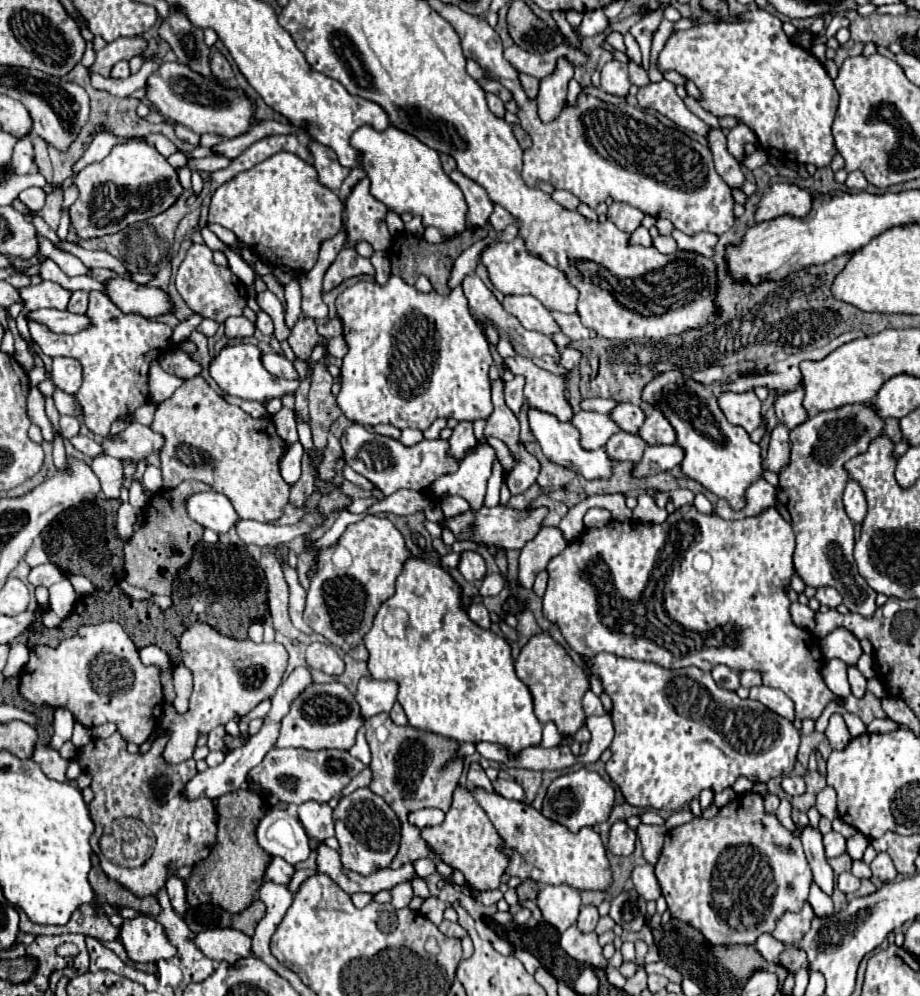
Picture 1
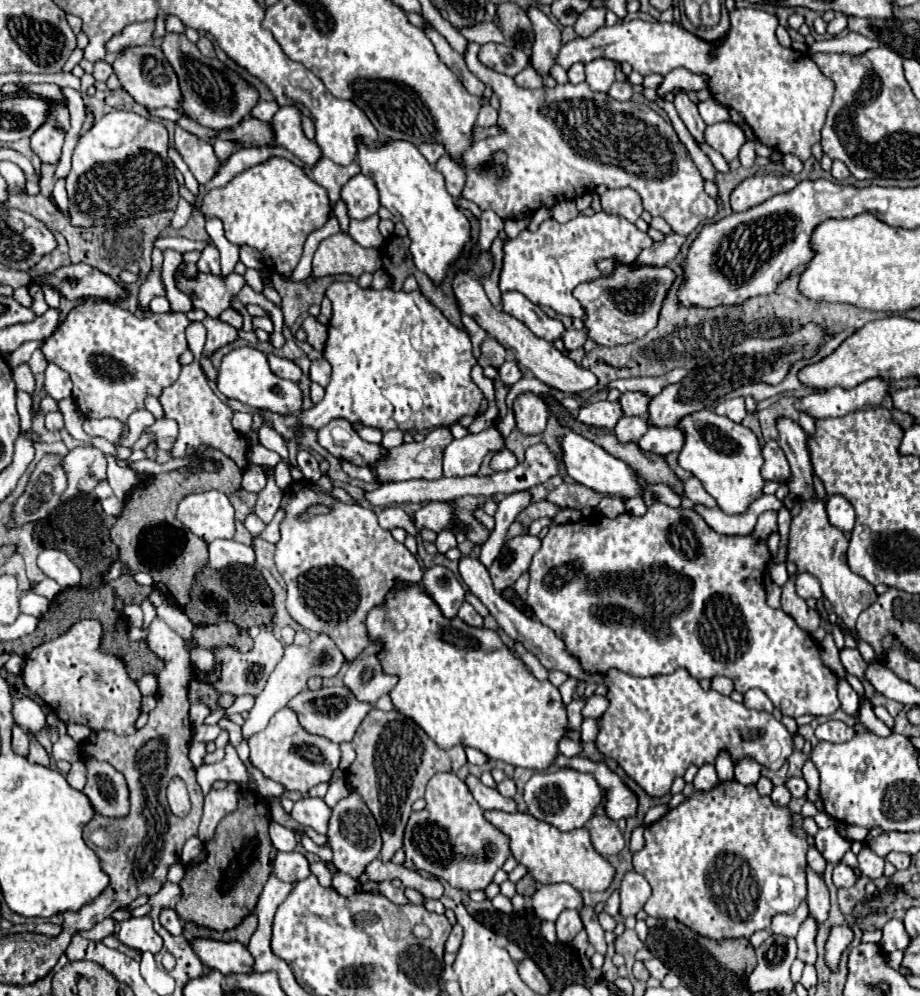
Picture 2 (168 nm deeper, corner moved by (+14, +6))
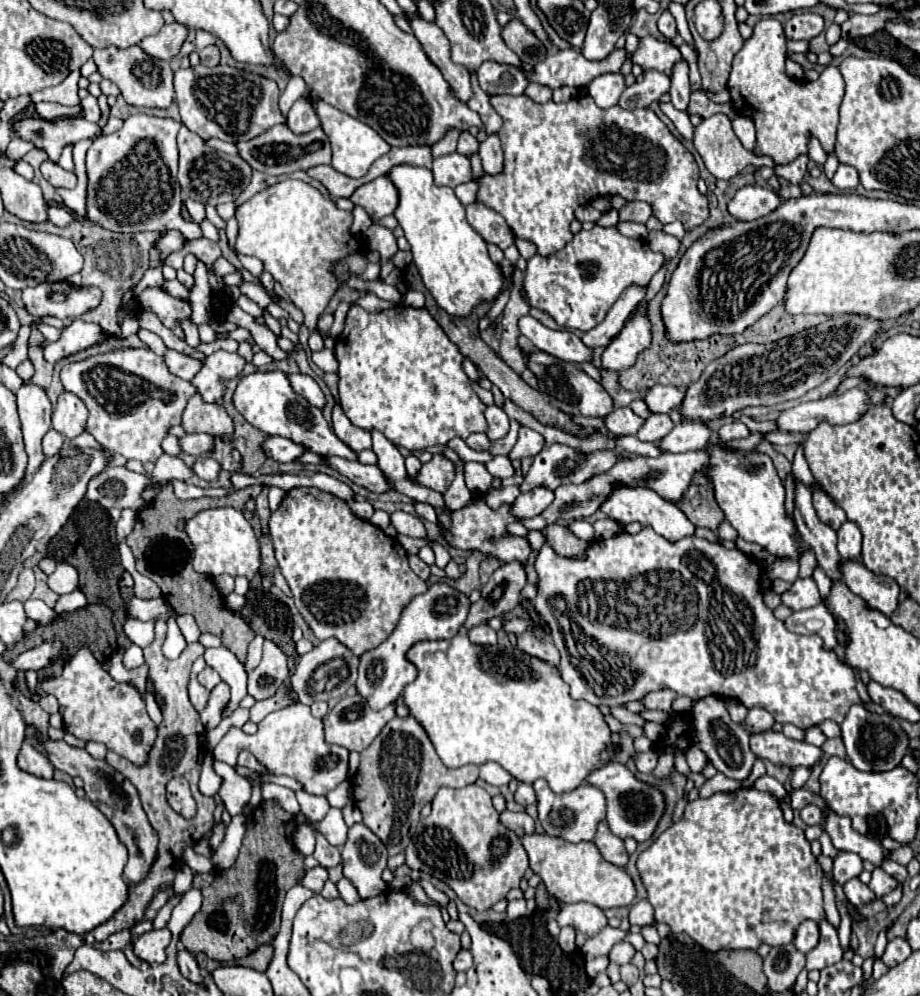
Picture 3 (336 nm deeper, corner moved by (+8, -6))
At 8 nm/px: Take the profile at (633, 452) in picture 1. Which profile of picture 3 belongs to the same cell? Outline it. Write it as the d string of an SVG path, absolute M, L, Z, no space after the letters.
M650 415L644 425L640 427L640 431L636 433L636 437L640 441L650 441L650 443L658 443L670 429L674 427L672 419L668 415Z

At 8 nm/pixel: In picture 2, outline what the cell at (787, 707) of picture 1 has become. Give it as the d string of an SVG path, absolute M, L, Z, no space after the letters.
M750 689L748 693L744 693L744 705L748 709L760 709L760 711L768 711L768 713L774 709L772 701L768 701L766 693L760 689Z

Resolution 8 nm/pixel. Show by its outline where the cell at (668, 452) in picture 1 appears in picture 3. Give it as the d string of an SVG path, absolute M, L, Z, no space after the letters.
M684 421L674 425L674 429L658 443L666 453L684 453L690 449L704 449L710 441L710 429L702 421Z

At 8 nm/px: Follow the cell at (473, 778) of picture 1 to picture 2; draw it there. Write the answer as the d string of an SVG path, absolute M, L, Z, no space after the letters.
M468 777L466 779L468 787L472 789L472 795L474 799L478 801L478 805L484 809L484 811L492 811L492 809L498 809L498 811L506 811L506 813L516 813L516 801L514 799L506 799L502 797L496 789L490 789L486 787L480 779L476 777Z

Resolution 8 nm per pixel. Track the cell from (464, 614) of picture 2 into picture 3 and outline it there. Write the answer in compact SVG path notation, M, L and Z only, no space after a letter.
M476 625L474 629L468 631L468 637L476 645L494 645L496 643L496 631L490 629L488 625Z

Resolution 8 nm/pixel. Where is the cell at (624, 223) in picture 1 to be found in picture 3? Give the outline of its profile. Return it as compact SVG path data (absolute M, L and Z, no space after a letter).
M630 201L624 207L620 207L620 223L634 221L634 223L646 223L652 217L652 207L644 201Z

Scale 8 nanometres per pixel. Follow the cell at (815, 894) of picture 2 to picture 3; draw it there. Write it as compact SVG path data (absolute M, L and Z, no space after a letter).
M826 919L818 921L818 927L820 927L820 941L808 953L808 961L806 961L808 971L824 969L828 965L842 961L842 947L838 943L838 931Z

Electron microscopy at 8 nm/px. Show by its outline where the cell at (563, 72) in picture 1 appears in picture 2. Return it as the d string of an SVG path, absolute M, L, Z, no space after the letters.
M536 5L528 7L526 13L528 13L532 27L534 27L534 33L536 33L536 43L530 53L534 69L538 73L542 73L542 77L548 77L548 71L554 65L552 57L556 57L556 53L562 45L560 43L560 29Z

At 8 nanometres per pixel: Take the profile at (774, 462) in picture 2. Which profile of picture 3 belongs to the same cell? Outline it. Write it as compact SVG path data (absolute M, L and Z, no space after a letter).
M794 479L794 523L826 575L830 579L838 577L840 555L836 551L836 531L818 519L812 507L812 493L800 479Z

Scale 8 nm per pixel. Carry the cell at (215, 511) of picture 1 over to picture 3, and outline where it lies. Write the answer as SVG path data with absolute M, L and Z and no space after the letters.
M220 507L220 509L206 509L196 513L186 523L186 533L196 549L194 553L194 569L208 577L216 577L220 573L228 573L232 577L244 575L252 579L260 571L260 547L258 539L250 523L244 519L242 511L234 507Z

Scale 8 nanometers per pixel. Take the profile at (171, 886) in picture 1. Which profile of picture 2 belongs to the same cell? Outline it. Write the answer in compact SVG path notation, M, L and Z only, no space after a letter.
M166 909L166 911L162 913L162 917L160 917L160 923L162 923L162 927L164 927L170 935L182 935L182 921L178 919L176 911Z

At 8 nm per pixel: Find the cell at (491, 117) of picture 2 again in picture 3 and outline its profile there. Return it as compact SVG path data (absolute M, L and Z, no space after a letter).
M492 133L490 137L486 137L486 141L480 143L480 159L482 159L482 167L486 173L496 175L502 171L502 149L500 149L500 137L498 133Z

